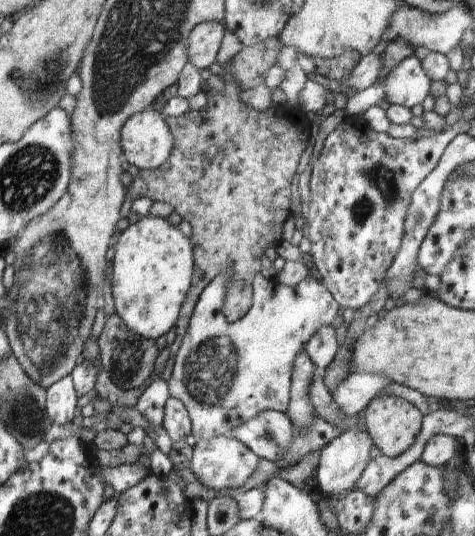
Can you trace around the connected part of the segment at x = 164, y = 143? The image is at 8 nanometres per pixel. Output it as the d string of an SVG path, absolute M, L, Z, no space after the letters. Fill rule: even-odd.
M150 105L129 116L120 131L120 144L126 165L154 170L172 153L174 137L165 117Z

